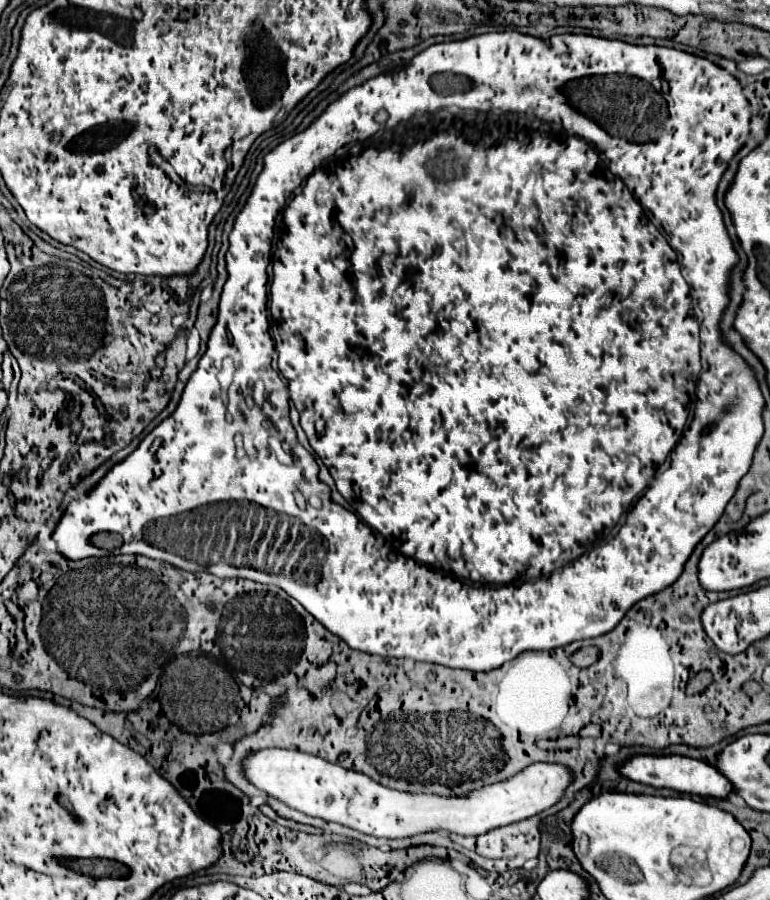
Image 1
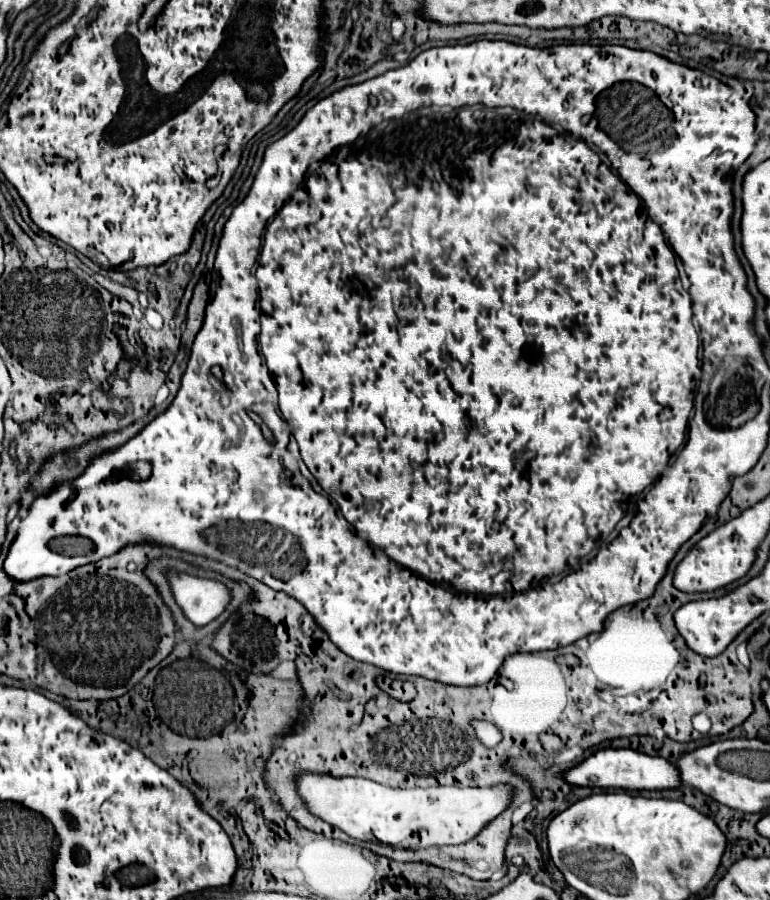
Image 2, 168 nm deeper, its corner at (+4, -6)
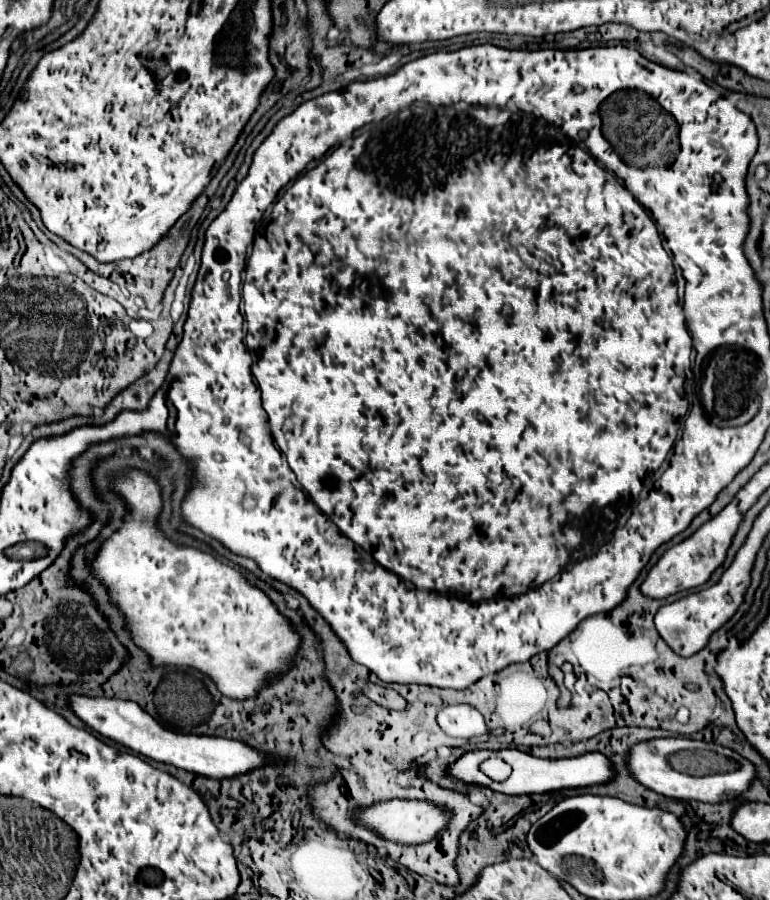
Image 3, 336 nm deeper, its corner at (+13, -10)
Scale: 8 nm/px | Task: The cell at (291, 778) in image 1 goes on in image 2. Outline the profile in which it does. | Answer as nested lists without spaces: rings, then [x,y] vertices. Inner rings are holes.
[[[304,773],[298,779],[298,793],[308,809],[330,825],[340,827],[360,841],[378,841],[396,849],[426,849],[434,845],[460,845],[470,841],[494,819],[512,799],[508,785],[486,789],[428,787],[394,789],[362,777],[328,777]]]

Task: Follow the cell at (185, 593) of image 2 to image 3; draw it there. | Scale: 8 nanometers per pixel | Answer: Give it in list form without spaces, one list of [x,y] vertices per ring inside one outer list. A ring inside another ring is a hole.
[[[131,471],[127,477],[113,481],[111,487],[121,493],[131,507],[131,521],[103,543],[93,571],[109,587],[111,599],[127,615],[133,641],[147,651],[153,665],[193,665],[209,675],[223,695],[231,699],[253,697],[257,689],[267,683],[269,673],[287,669],[299,649],[299,635],[291,629],[289,621],[279,615],[269,597],[249,585],[239,571],[219,563],[211,553],[175,545],[157,531],[155,519],[161,511],[161,491],[149,475]]]

